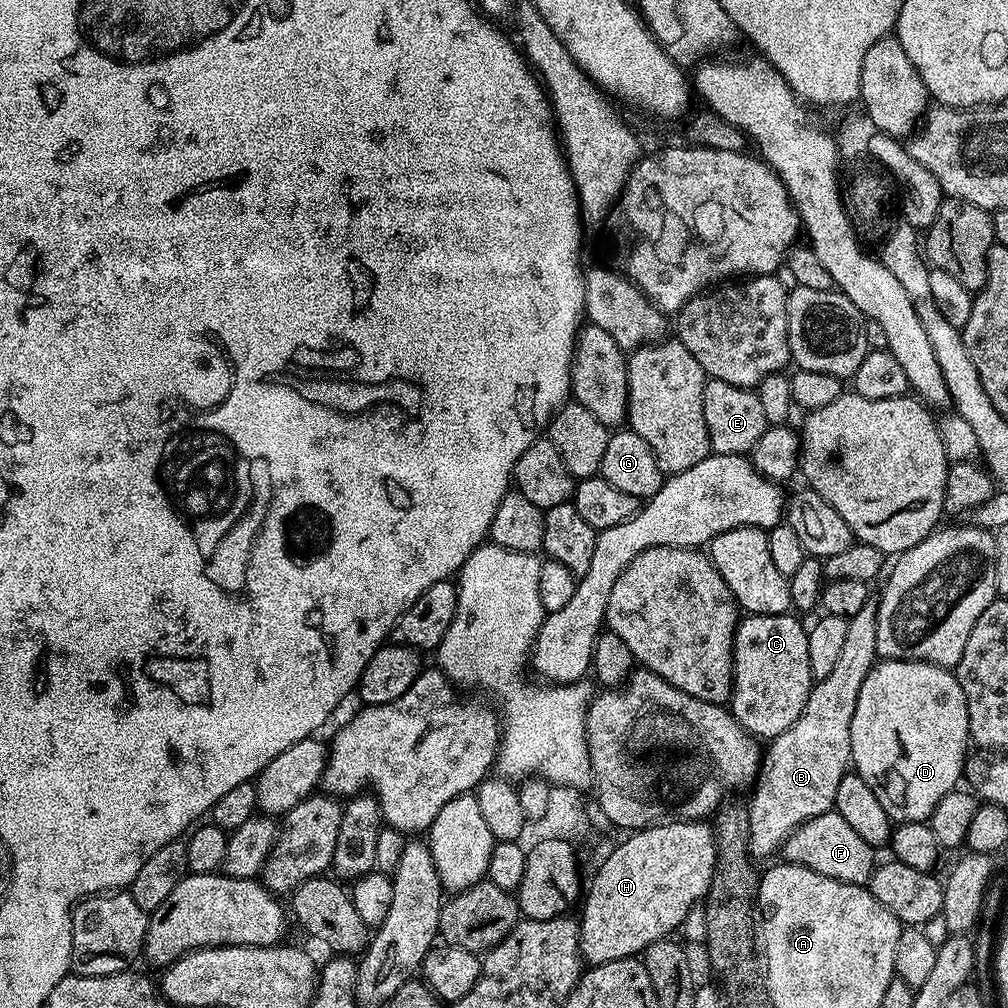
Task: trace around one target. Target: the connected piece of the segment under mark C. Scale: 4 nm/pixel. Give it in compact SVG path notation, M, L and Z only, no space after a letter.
M792 614L782 616L745 615L736 625L732 639L732 698L730 711L740 727L750 736L771 738L790 730L810 698L813 678L810 674L810 646L808 628L800 625Z

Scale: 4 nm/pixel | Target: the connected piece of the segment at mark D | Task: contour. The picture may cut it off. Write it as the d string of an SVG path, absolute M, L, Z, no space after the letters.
M881 659L866 674L866 682L862 682L862 690L858 690L858 706L854 706L854 718L850 722L850 746L852 747L852 764L855 775L860 776L866 786L882 802L882 806L892 817L893 821L905 820L927 821L931 817L934 806L946 798L946 794L957 791L960 775L964 772L964 755L970 749L970 737L968 734L968 707L966 706L966 694L962 686L956 681L955 675L949 669L940 668L937 664L927 664L925 660L885 660Z

